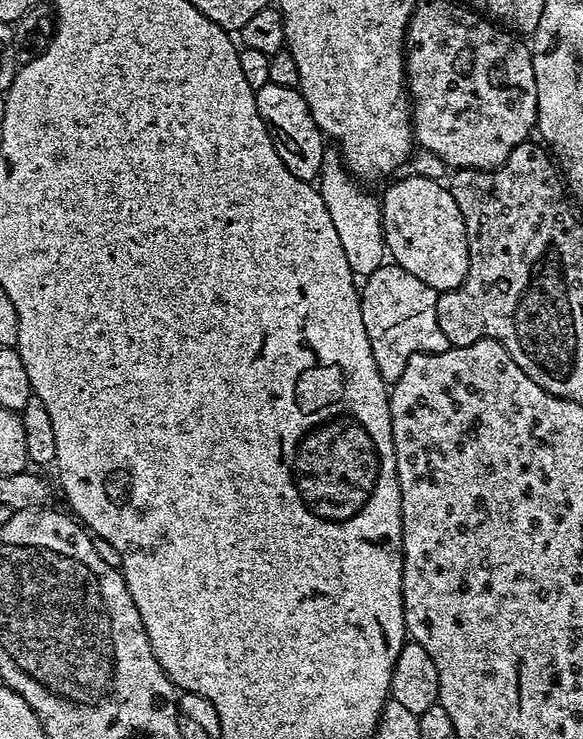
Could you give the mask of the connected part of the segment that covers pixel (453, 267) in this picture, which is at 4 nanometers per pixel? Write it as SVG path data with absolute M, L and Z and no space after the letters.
M406 174L396 180L382 195L382 211L384 213L384 246L387 255L395 263L400 264L414 278L422 278L426 286L435 288L437 293L449 292L457 288L466 278L468 269L468 239L466 226L462 218L462 210L458 210L458 202L454 202L451 191L444 188L440 180L432 180L413 174Z

